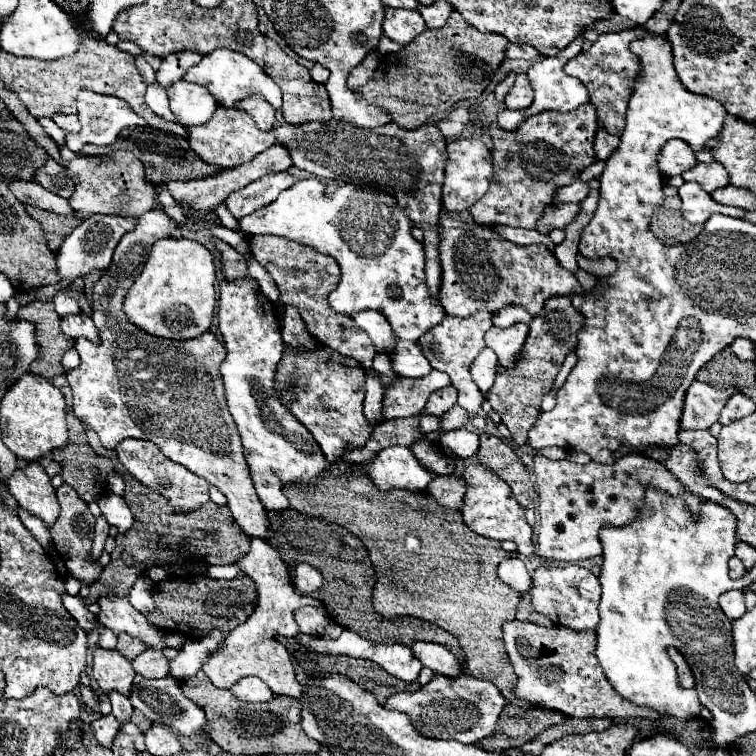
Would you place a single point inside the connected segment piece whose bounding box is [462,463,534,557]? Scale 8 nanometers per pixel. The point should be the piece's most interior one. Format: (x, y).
(490, 509)

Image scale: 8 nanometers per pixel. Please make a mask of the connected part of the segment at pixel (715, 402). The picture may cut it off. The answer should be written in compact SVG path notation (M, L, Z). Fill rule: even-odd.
M694 381L688 387L684 413L682 413L682 429L710 429L718 421L722 407L734 389L716 389L712 385Z

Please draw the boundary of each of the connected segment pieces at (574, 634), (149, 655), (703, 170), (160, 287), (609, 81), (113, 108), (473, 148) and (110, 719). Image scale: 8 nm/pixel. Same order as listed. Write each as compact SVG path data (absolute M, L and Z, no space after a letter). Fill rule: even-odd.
M518 619L506 621L502 631L506 653L518 675L516 693L524 701L540 705L544 709L560 711L568 717L642 717L650 721L660 719L654 709L638 707L614 691L596 659L596 631L576 631L562 625L554 625L548 629Z
M146 649L144 653L140 653L132 661L132 667L136 673L140 673L146 679L162 679L162 677L170 675L168 661L164 659L164 655L160 651L154 651L154 649Z
M716 161L696 163L682 177L684 177L684 181L696 181L696 183L700 183L702 189L708 191L708 193L712 193L712 191L716 191L720 187L726 187L730 183L726 169L720 163L716 163Z
M160 239L124 299L128 319L150 335L166 339L194 339L206 333L216 309L216 265L212 253L190 239Z
M644 27L624 29L618 33L602 33L596 39L596 43L590 47L590 51L580 53L578 57L570 59L566 65L568 75L578 77L588 87L590 103L596 105L604 129L612 135L620 135L624 131L624 115L638 73L638 57L630 51L630 43L642 35L644 35Z
M82 89L78 95L78 117L82 123L78 135L84 145L112 145L122 129L146 125L146 121L138 117L126 101L90 93L88 89Z
M459 138L450 141L446 145L448 149L448 161L444 169L444 181L442 184L442 205L446 211L464 211L470 209L482 195L486 193L490 181L492 181L492 161L488 155L488 149L480 139Z
M106 715L106 717L100 717L92 723L92 729L96 733L96 739L100 745L110 745L114 741L114 735L120 731L120 723L116 721L114 715Z

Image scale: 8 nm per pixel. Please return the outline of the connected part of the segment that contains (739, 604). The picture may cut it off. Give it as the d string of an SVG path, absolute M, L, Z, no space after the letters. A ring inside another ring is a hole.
M728 591L728 593L722 593L722 597L720 597L720 607L722 607L724 615L726 615L730 621L742 617L742 615L746 613L744 593L742 593L742 591Z

